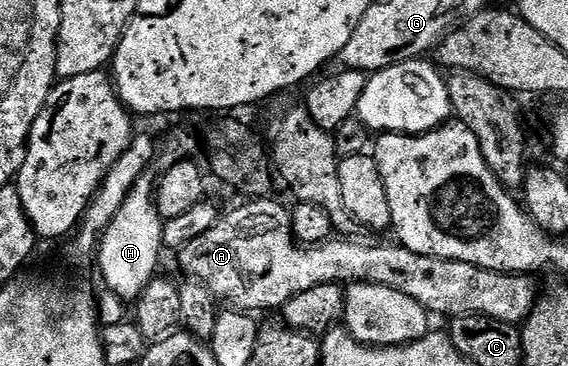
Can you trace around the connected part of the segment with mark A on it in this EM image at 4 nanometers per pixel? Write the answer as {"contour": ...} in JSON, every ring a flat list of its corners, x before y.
{"contour":[[255,198,250,202,243,202,240,208,235,208,231,213,224,215,217,222,217,226,213,226,213,230,209,230,205,234,201,234,201,238,197,238,194,242,189,242,189,246,178,249,179,264,187,271,186,275,193,280,200,280,212,294,216,301,225,303,232,309,248,314,260,314,259,312,267,312,270,308,275,310,282,309,285,302,289,302,289,298,293,298,297,294,301,294,301,290,313,290,313,286,318,284,333,284,336,282,362,282,365,284,380,284,381,286,389,286,393,290,401,290,401,294,409,294,409,298,413,298,413,302,417,302,429,314,435,312,439,316,447,316,446,318,454,318,457,316,484,316,485,318,497,318,497,322,509,322,510,324,519,326,523,321,530,316,531,311,535,308,535,301,539,299,540,289,535,289,535,284,530,275,516,274,514,272,494,272,493,270,485,270,473,266,469,262,457,262,456,260,442,260,436,256,426,256,425,254,417,254,413,250,403,247,398,242,390,242,391,244,362,244,359,240,351,240,355,238,331,238,321,244,313,244,304,246,295,238,295,233,291,231,291,213,288,205,278,204,272,198]]}

